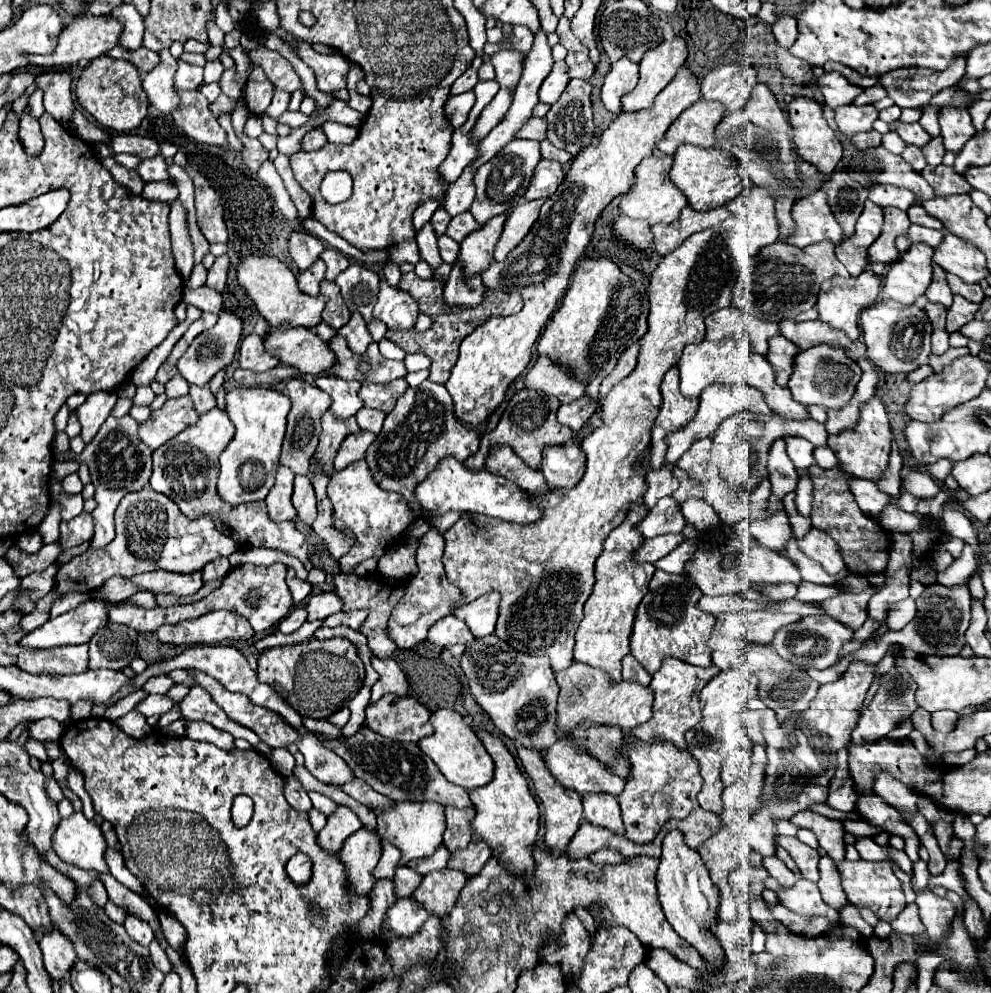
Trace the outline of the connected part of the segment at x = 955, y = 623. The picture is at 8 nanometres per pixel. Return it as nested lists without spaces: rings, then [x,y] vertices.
[[[930,584],[926,586],[926,590],[922,592],[920,598],[916,598],[916,606],[918,606],[918,612],[914,616],[912,622],[908,622],[902,630],[888,630],[884,636],[876,636],[874,638],[868,638],[858,650],[846,654],[846,658],[842,658],[840,662],[836,662],[832,668],[826,668],[826,670],[808,670],[808,674],[820,682],[820,684],[828,684],[828,682],[836,682],[844,668],[848,668],[854,660],[858,662],[868,662],[872,664],[874,658],[876,662],[882,660],[884,652],[890,648],[890,644],[900,644],[902,648],[910,648],[918,654],[936,654],[936,656],[956,656],[960,654],[962,646],[966,644],[964,642],[964,632],[968,628],[968,620],[970,620],[970,608],[968,608],[968,602],[970,602],[970,592],[968,592],[968,586],[942,586],[942,584]]]

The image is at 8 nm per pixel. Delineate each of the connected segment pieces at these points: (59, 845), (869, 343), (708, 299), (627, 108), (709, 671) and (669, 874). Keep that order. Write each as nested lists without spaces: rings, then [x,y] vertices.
[[[82,811],[60,820],[60,826],[52,836],[52,848],[68,864],[84,870],[108,872],[104,860],[104,834],[96,822],[86,820]]]
[[[894,300],[876,302],[862,310],[860,324],[864,330],[864,342],[866,342],[866,356],[880,366],[886,372],[912,372],[922,364],[928,364],[930,354],[930,336],[932,336],[932,324],[924,310],[918,306],[904,306]]]
[[[728,218],[728,220],[724,220],[724,222],[716,224],[716,226],[712,226],[712,228],[708,228],[708,230],[702,230],[702,232],[698,232],[698,234],[692,234],[680,248],[676,248],[674,252],[666,254],[664,260],[658,264],[658,268],[652,272],[650,284],[648,284],[648,298],[650,298],[648,332],[646,332],[646,336],[640,340],[638,366],[636,366],[636,370],[634,370],[628,378],[624,378],[624,382],[618,382],[618,384],[612,388],[612,392],[602,400],[602,410],[600,410],[602,426],[598,426],[596,430],[590,430],[590,434],[584,436],[584,440],[580,442],[580,448],[582,448],[584,454],[586,454],[586,474],[584,474],[584,478],[582,478],[572,490],[556,490],[556,492],[552,492],[552,494],[538,496],[534,502],[540,504],[540,506],[544,508],[544,518],[542,518],[540,522],[536,522],[536,524],[512,524],[512,522],[504,522],[504,520],[496,520],[496,518],[482,516],[482,514],[468,514],[468,512],[464,512],[464,514],[460,516],[460,520],[458,520],[458,522],[446,532],[446,536],[444,536],[444,538],[446,538],[446,550],[444,550],[444,568],[446,568],[446,576],[448,576],[448,580],[462,592],[460,602],[456,602],[456,606],[452,606],[452,608],[458,608],[460,604],[470,604],[470,602],[473,602],[485,593],[491,591],[500,592],[502,604],[500,604],[500,614],[498,614],[498,622],[496,622],[496,634],[498,634],[498,638],[506,640],[512,648],[516,648],[516,650],[520,650],[520,652],[524,652],[524,654],[548,656],[550,662],[552,662],[552,670],[554,670],[554,672],[560,672],[560,670],[564,670],[564,668],[568,668],[568,666],[572,664],[574,634],[576,634],[578,624],[580,624],[580,620],[582,620],[582,606],[584,606],[584,602],[588,600],[588,596],[590,596],[590,592],[592,592],[592,586],[594,586],[594,562],[596,562],[596,558],[600,556],[602,542],[604,542],[604,540],[608,538],[608,534],[626,518],[628,506],[630,506],[632,502],[636,502],[636,500],[644,494],[644,490],[646,490],[644,482],[646,482],[646,472],[648,472],[648,470],[636,470],[634,462],[636,462],[636,458],[640,458],[640,454],[644,454],[644,450],[650,448],[652,426],[654,426],[654,422],[656,422],[656,414],[660,412],[660,402],[662,402],[662,398],[660,398],[660,382],[662,382],[664,374],[666,374],[670,368],[678,366],[680,354],[682,354],[684,346],[696,344],[696,342],[702,342],[702,340],[704,340],[704,332],[706,332],[704,320],[706,320],[706,316],[712,314],[712,312],[716,312],[716,310],[722,310],[724,306],[730,306],[732,288],[734,288],[734,284],[736,284],[736,272],[734,272],[734,260],[732,260],[732,256],[730,256],[728,244],[726,244],[726,236],[728,236],[728,230],[730,230],[730,228],[726,228],[726,226],[732,226],[732,218]]]
[[[676,36],[672,42],[662,42],[656,48],[646,50],[642,62],[640,62],[640,82],[638,86],[622,98],[622,110],[624,112],[636,112],[650,108],[654,98],[658,96],[668,82],[676,76],[678,68],[686,62],[688,48],[686,40]]]
[[[664,658],[660,670],[652,676],[650,688],[654,690],[654,706],[652,706],[652,718],[648,722],[644,722],[644,726],[636,726],[632,728],[632,734],[640,740],[646,742],[654,742],[654,740],[670,740],[674,742],[680,750],[686,748],[686,740],[684,734],[686,730],[690,730],[692,726],[696,726],[700,722],[700,690],[718,674],[720,670],[712,664],[708,668],[700,668],[700,666],[690,666],[688,662],[680,662],[678,658]]]
[[[670,830],[662,840],[662,856],[656,882],[662,910],[676,934],[680,934],[688,944],[692,944],[710,966],[720,966],[724,952],[720,952],[722,948],[718,946],[718,940],[708,930],[716,922],[720,890],[712,884],[708,868],[704,866],[700,854],[686,846],[680,830]]]

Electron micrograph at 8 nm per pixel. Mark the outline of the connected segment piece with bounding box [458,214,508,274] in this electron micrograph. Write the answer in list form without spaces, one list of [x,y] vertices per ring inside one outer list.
[[[508,214],[490,218],[480,230],[472,232],[468,238],[464,238],[464,242],[460,244],[460,254],[458,254],[458,262],[464,268],[464,274],[476,274],[476,272],[484,272],[490,262],[494,260],[494,248],[496,242],[500,240],[500,234],[504,230],[504,222],[506,222]]]

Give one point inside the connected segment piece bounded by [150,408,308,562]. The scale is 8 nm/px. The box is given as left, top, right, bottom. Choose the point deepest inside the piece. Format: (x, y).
(185, 469)

